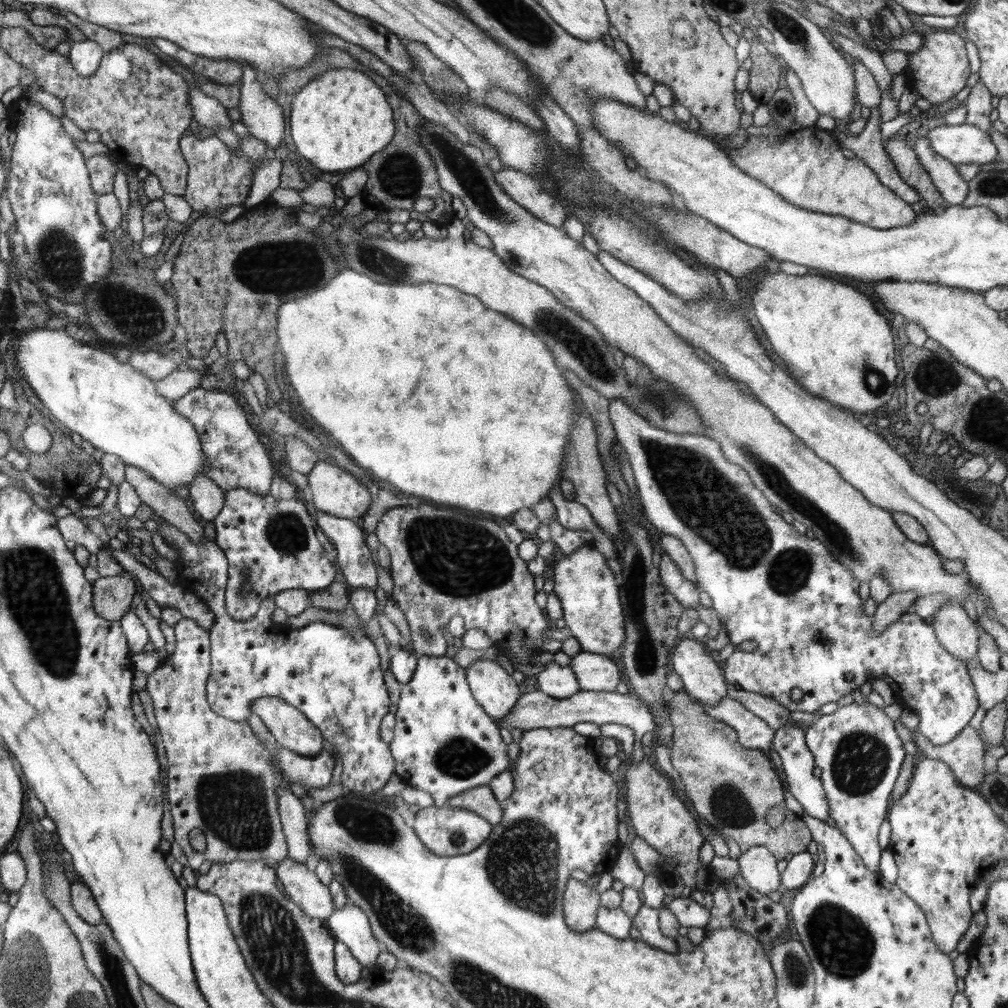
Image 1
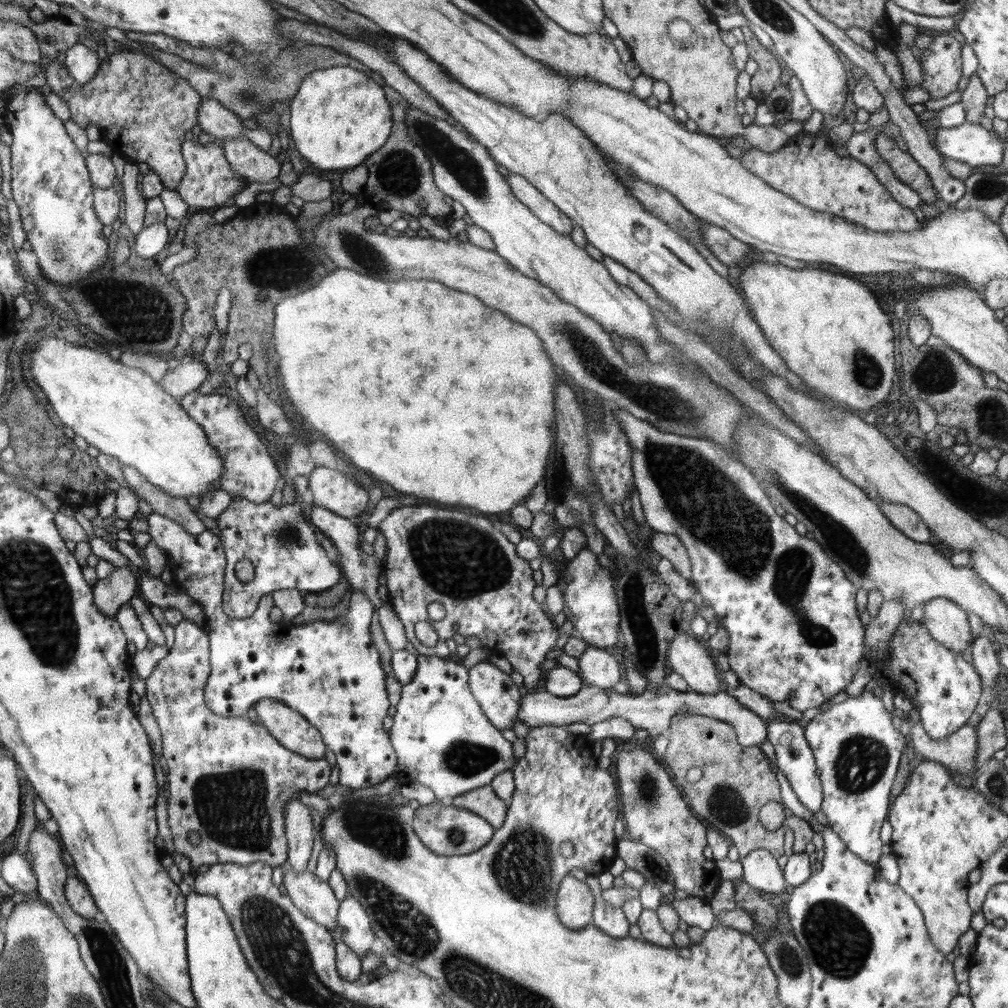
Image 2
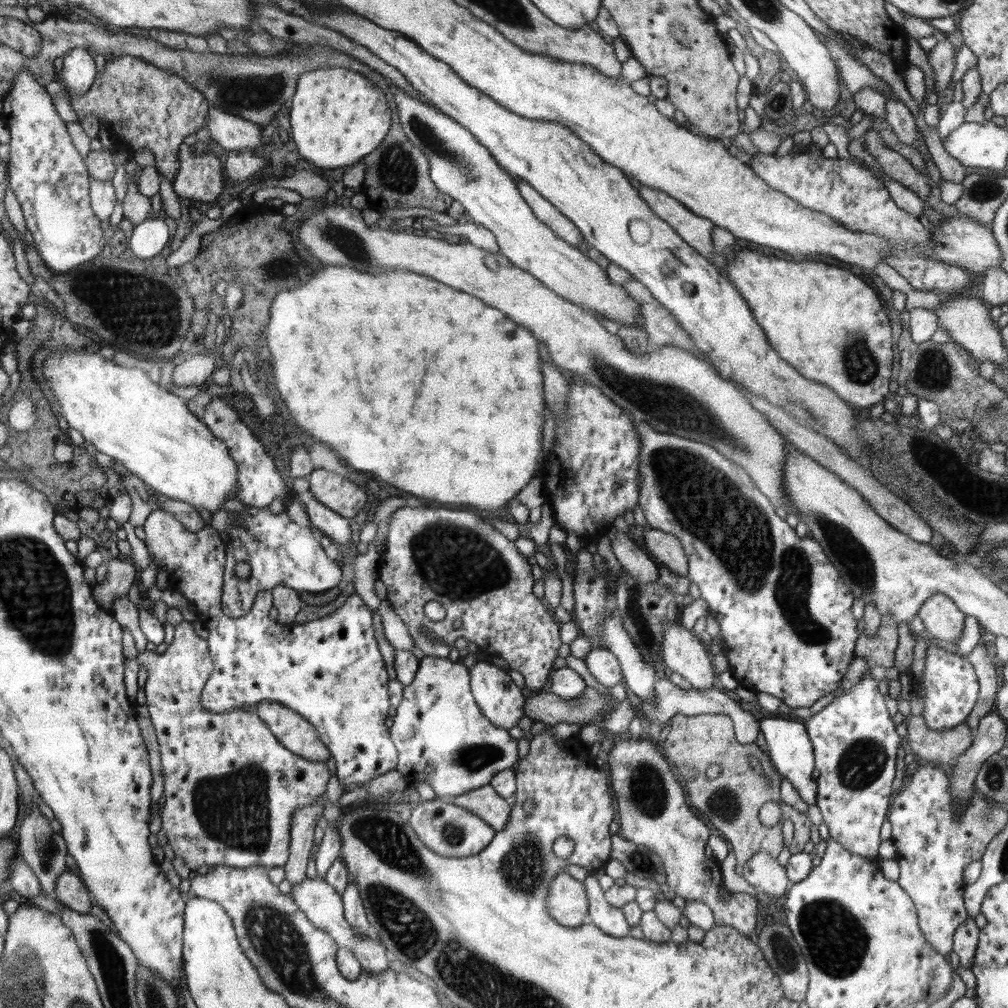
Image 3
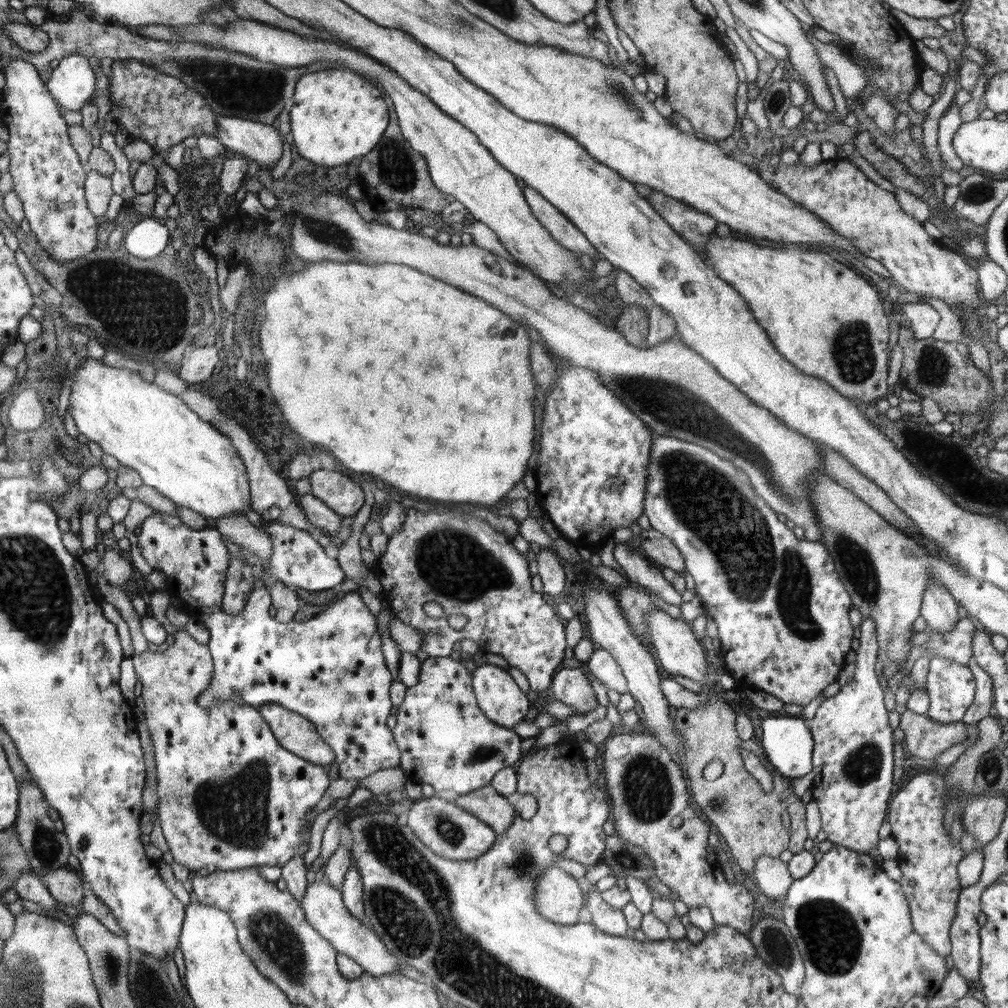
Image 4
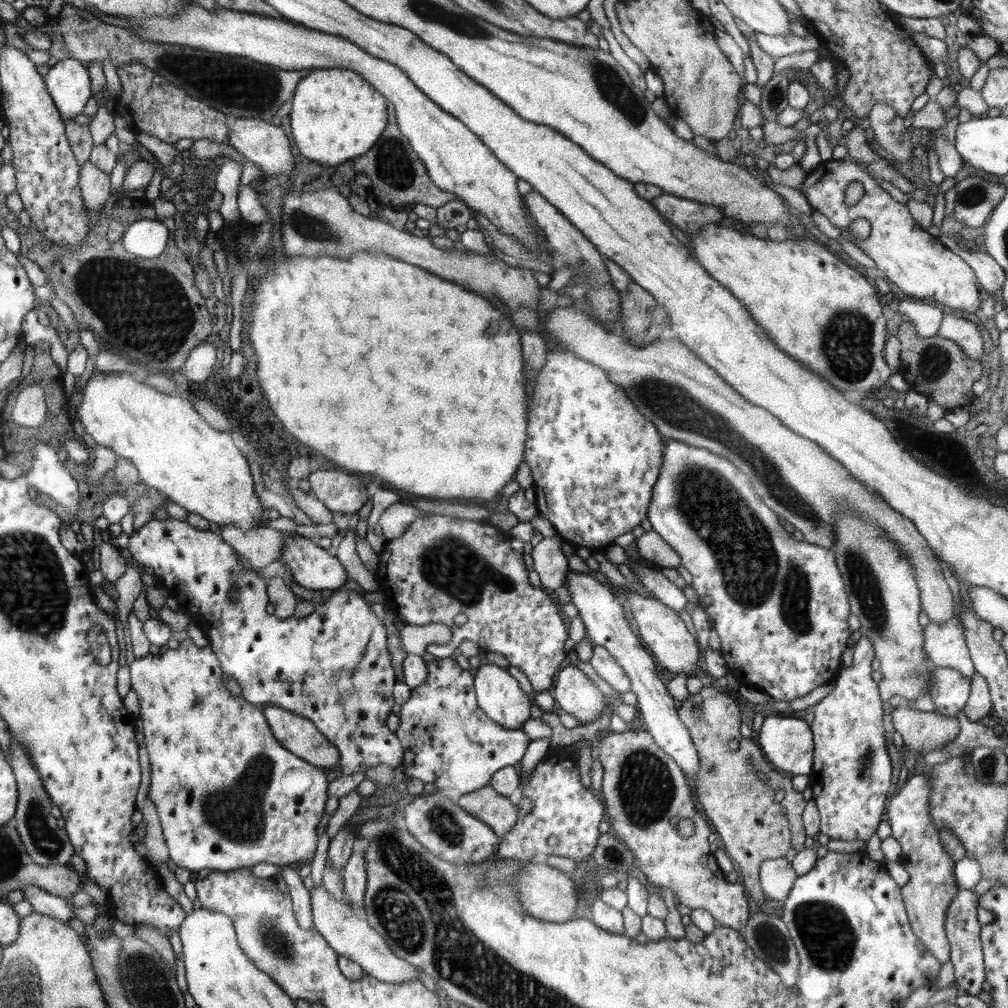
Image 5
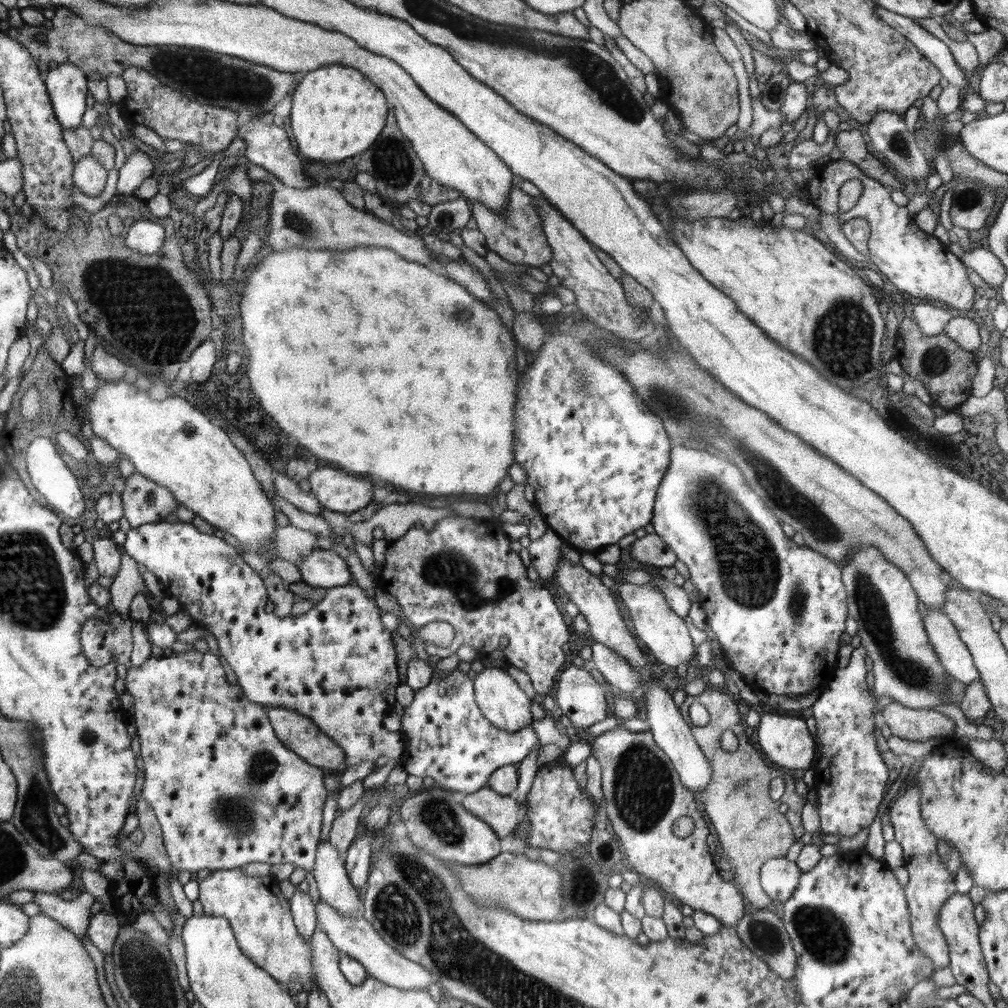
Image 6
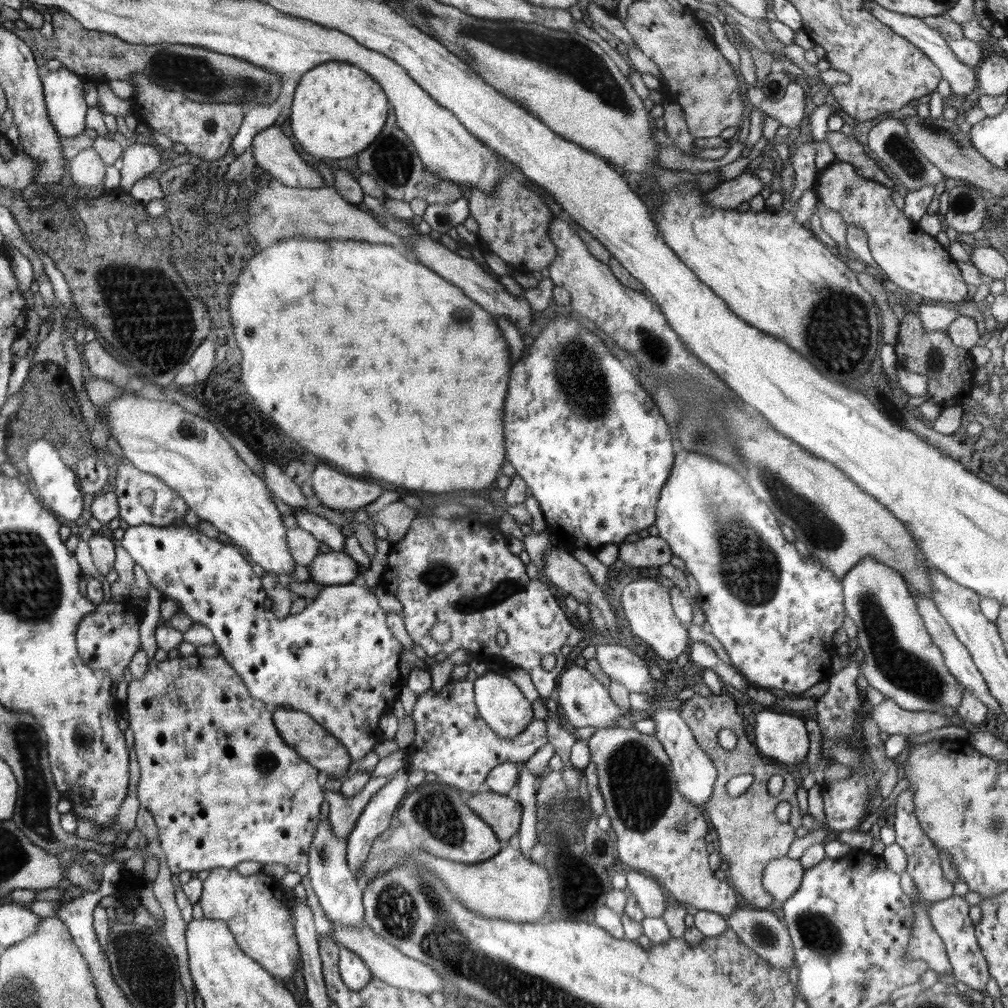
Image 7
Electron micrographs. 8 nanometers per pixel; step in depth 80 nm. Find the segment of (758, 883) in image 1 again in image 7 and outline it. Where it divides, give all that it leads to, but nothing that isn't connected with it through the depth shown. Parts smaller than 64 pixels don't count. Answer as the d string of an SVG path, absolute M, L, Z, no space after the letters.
M787 856L770 860L761 878L763 889L770 893L775 902L784 904L797 892L805 870L799 860Z

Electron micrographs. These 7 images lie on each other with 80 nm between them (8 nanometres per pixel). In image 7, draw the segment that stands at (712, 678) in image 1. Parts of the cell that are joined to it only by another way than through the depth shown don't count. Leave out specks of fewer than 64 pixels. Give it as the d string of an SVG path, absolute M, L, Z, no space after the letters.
M642 575L623 588L621 601L633 636L646 642L660 658L672 662L682 652L688 652L691 639L681 620L674 614L668 587Z

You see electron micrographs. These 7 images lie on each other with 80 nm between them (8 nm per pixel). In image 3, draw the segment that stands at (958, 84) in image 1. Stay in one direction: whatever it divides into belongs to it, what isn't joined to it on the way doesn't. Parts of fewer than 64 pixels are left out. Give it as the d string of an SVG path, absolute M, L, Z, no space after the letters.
M948 39L937 41L936 46L928 51L927 58L934 71L935 90L946 90L952 84L952 73L956 66L953 44Z

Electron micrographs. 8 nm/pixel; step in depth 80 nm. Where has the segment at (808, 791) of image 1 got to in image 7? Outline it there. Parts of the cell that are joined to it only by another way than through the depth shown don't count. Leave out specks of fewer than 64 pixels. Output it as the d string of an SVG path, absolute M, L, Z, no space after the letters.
M764 709L756 714L755 724L756 746L764 756L782 764L807 758L808 733L799 717Z

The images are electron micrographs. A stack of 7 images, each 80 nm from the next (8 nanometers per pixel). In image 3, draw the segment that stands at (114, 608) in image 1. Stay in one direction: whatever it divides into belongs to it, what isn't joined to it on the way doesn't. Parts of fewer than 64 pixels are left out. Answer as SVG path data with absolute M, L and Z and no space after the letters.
M116 552L104 562L107 568L106 578L93 585L94 600L105 611L113 608L113 602L121 596L127 596L130 586L136 580L136 568L130 559Z

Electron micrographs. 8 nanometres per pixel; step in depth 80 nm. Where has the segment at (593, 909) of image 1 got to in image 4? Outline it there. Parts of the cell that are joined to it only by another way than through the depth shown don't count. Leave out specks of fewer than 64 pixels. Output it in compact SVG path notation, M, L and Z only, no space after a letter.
M557 865L547 866L535 884L534 906L549 922L577 925L584 906L578 880Z

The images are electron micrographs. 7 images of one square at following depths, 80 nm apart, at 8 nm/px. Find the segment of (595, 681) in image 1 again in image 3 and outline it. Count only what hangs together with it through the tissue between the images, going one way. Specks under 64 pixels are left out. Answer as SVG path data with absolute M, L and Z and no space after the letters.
M595 646L587 654L585 664L594 678L611 689L622 682L623 672L619 660L606 648Z

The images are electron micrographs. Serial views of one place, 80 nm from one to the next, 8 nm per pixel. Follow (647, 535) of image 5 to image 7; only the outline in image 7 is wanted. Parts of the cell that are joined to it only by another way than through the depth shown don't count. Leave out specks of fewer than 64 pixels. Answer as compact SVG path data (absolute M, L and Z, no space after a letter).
M649 535L636 542L624 540L617 547L617 560L633 567L660 567L669 564L672 557L669 545L659 536Z

